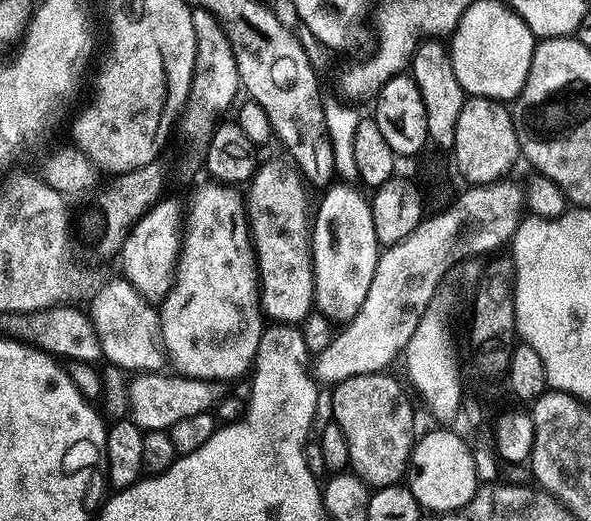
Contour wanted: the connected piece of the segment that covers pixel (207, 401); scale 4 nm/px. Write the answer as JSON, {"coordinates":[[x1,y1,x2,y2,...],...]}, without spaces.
{"coordinates":[[138,373,129,380,129,414,135,423,148,431,169,431,176,421,184,421,184,417,196,417,196,413,213,412,224,396,223,384,213,379,190,379,177,373]]}

